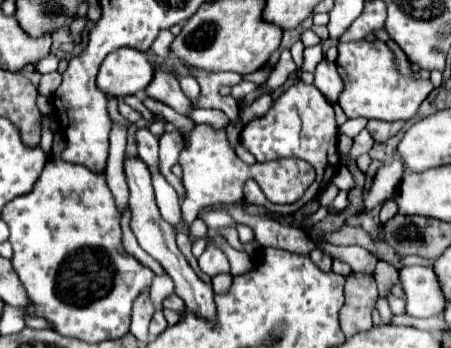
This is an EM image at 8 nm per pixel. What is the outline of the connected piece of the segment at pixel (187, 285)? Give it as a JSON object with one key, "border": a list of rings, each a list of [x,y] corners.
{"border":[[[127,156],[125,158],[125,178],[129,184],[129,206],[131,206],[131,230],[137,236],[139,246],[151,254],[171,276],[175,282],[175,294],[185,302],[187,310],[191,314],[199,314],[201,318],[215,318],[215,300],[213,300],[213,290],[209,284],[205,284],[189,266],[189,262],[183,258],[179,246],[177,246],[177,230],[169,224],[163,222],[159,208],[155,204],[155,194],[153,194],[153,184],[151,184],[151,174],[145,162],[139,156]]]}

